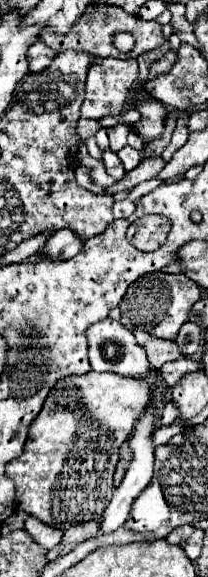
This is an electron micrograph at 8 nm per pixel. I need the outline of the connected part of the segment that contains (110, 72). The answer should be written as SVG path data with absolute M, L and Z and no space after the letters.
M103 59L91 67L87 75L87 91L81 107L81 117L101 119L105 115L119 115L135 79L135 59Z

